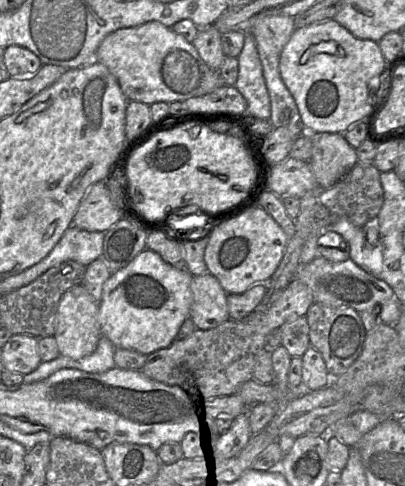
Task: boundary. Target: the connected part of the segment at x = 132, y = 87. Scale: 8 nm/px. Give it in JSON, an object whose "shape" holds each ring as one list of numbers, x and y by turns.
{"shape":[[158,21,121,28,107,35,96,51,95,60,106,66,115,76,128,101,138,101,149,106,156,102,184,102,224,85,219,70,212,69,202,60,192,42]]}

